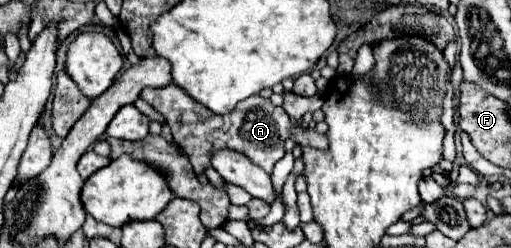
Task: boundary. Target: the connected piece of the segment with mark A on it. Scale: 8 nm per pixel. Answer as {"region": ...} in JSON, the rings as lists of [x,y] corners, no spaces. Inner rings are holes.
{"region":[[[169,84],[163,88],[145,88],[141,98],[151,104],[157,112],[165,116],[165,122],[169,124],[173,132],[175,144],[187,152],[189,162],[195,170],[195,174],[203,174],[211,166],[211,158],[219,150],[235,150],[245,154],[253,164],[263,168],[267,174],[271,174],[273,164],[285,156],[283,142],[287,136],[293,136],[299,146],[313,146],[313,148],[327,148],[327,138],[323,134],[315,134],[313,130],[303,130],[299,126],[289,124],[289,116],[283,108],[273,106],[271,100],[261,98],[259,94],[239,102],[235,110],[227,116],[211,114],[205,106],[191,100],[179,86]]]}

